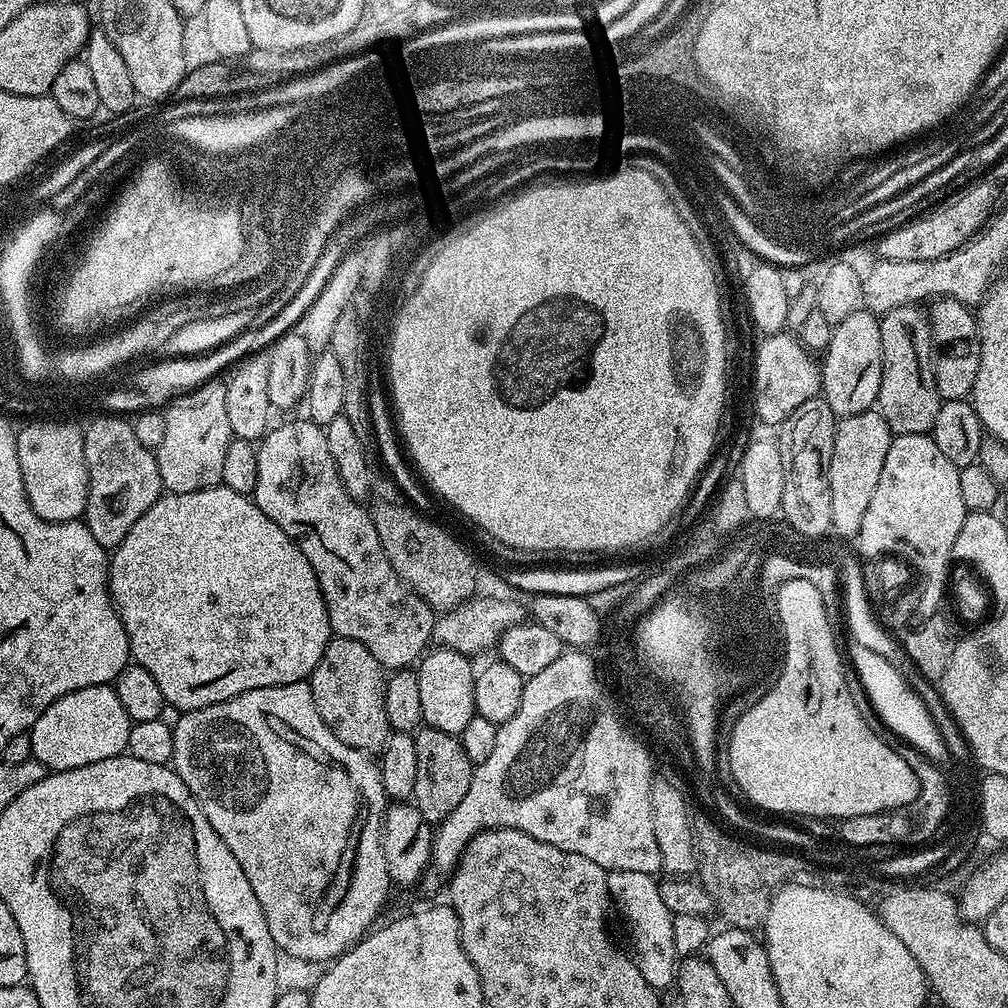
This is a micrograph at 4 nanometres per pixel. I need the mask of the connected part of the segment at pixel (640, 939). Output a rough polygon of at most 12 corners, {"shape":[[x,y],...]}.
{"shape":[[608,872],[632,961],[652,988],[675,983],[672,912],[653,875]]}

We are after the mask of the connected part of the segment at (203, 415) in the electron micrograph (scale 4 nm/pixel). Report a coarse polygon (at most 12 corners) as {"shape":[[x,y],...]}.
{"shape":[[215,378],[163,409],[168,492],[215,488],[233,434]]}

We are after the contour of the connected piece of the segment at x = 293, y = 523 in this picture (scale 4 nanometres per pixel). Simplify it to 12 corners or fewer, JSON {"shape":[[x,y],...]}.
{"shape":[[324,428],[259,441],[255,502],[306,554],[333,633],[411,669],[437,613],[346,494]]}

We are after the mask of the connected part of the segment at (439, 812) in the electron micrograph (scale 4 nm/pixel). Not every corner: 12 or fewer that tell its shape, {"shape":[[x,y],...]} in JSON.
{"shape":[[415,733],[410,800],[438,826],[462,806],[474,765],[459,736]]}

